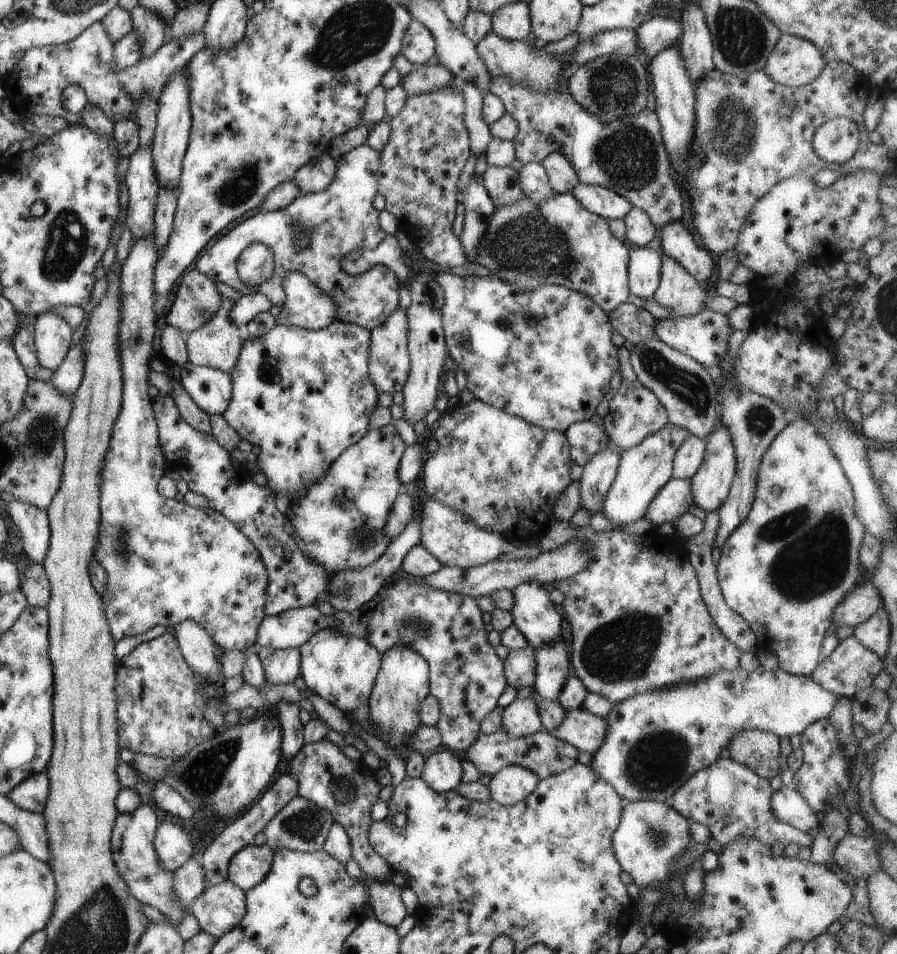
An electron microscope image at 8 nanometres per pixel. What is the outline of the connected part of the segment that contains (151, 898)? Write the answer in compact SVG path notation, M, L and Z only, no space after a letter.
M147 799L129 814L118 814L110 834L110 847L113 864L129 888L129 894L141 904L149 904L175 927L190 913L190 906L181 906L173 896L173 871L165 870L157 860L153 848L155 829L159 824L154 812L155 807Z

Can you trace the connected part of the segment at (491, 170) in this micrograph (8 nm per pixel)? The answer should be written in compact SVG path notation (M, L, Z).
M488 166L482 179L483 186L495 206L509 206L524 197L519 184L519 174L509 166Z

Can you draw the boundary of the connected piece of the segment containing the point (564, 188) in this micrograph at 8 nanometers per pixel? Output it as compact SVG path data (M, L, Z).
M549 153L540 163L544 168L549 186L555 193L570 192L578 183L573 165L563 154Z

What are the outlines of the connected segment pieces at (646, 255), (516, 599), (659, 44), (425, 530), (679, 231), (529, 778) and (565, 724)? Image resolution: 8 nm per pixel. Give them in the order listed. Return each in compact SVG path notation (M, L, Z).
M640 246L628 254L629 292L641 299L650 299L659 286L661 256L655 248Z
M529 580L521 582L511 590L513 594L513 606L509 610L513 619L513 626L525 637L529 647L535 651L535 648L543 644L553 644L559 640L561 634L561 616L555 611L554 604L549 600L549 592L539 581Z
M655 15L642 22L634 31L637 46L645 52L647 58L651 58L663 48L678 44L682 30L679 20Z
M424 498L418 505L421 515L421 538L419 544L429 551L444 567L469 568L479 566L497 559L499 554L512 550L513 546L507 537L493 534L477 526L473 520L457 514L451 506L445 506L435 500Z
M673 220L657 231L663 255L676 260L685 272L698 283L705 285L714 267L710 254L699 248L683 226L681 220Z
M505 766L490 776L489 784L486 785L489 790L489 799L501 805L512 805L533 792L538 780L539 778L531 770L527 770L523 766Z
M581 707L567 710L561 724L549 734L581 752L593 753L605 738L605 718L593 716Z

